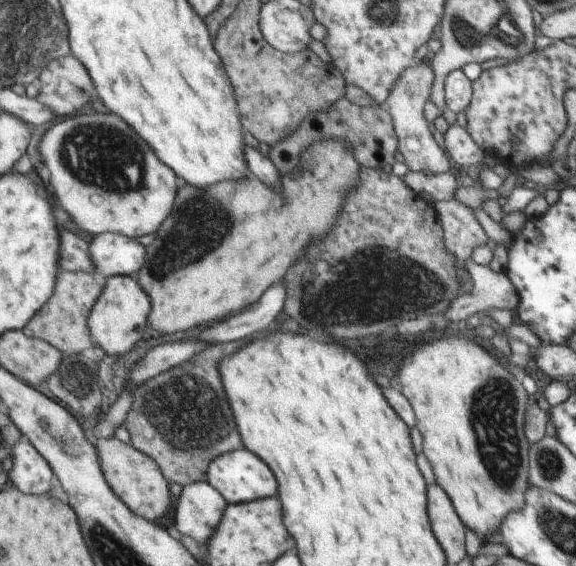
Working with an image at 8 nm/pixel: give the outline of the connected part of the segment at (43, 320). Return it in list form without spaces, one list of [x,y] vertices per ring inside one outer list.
[[[58,272],[56,288],[48,302],[38,310],[38,314],[26,324],[26,336],[46,341],[63,355],[91,353],[94,346],[93,336],[88,326],[91,308],[98,300],[102,289],[101,282],[92,273]]]

